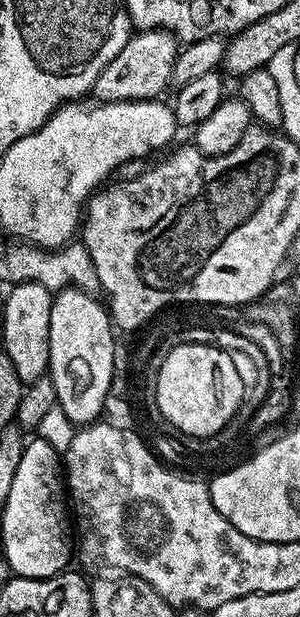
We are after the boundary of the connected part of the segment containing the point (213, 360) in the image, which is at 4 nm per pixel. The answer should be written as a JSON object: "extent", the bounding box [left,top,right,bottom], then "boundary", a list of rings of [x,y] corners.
{"extent":[156,343,245,435],"boundary":[[[210,343],[177,345],[165,357],[160,372],[157,373],[156,403],[169,425],[183,427],[183,431],[195,431],[195,435],[207,435],[207,431],[215,431],[215,427],[223,427],[223,419],[227,419],[227,415],[238,413],[245,396],[244,380],[238,365],[231,360],[230,351],[211,346]]]}

